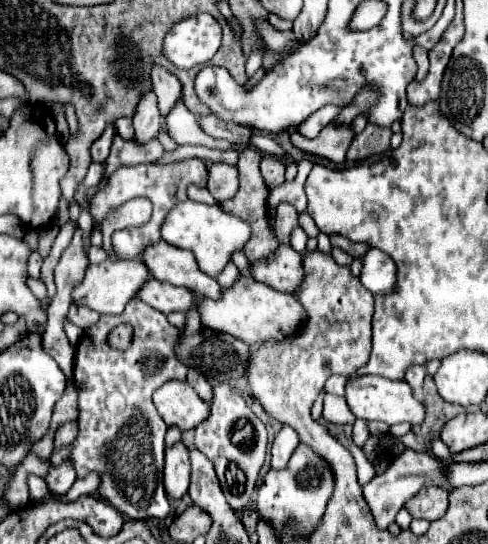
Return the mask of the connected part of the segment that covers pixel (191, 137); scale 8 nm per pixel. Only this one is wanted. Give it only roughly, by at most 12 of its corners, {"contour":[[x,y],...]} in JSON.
{"contour":[[175,105],[161,123],[177,145],[231,149],[233,145],[209,137],[197,117]]}

